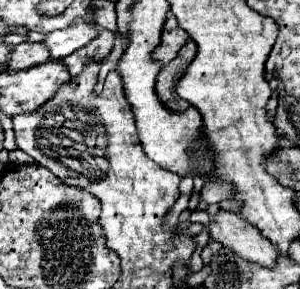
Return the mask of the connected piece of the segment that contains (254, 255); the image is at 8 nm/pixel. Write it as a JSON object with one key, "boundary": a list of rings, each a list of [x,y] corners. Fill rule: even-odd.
{"boundary":[[[218,211],[208,223],[210,237],[220,241],[224,247],[230,247],[240,257],[246,257],[258,265],[272,267],[276,263],[274,245],[264,239],[256,227],[242,221],[232,211]]]}

